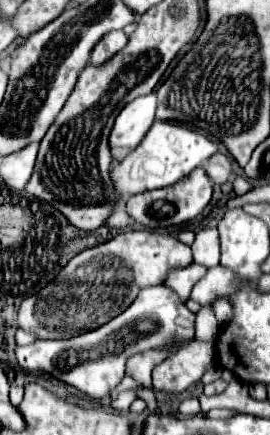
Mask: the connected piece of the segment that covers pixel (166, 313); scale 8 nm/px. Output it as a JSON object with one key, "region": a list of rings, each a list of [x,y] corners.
{"region":[[[166,286],[144,288],[138,298],[108,324],[68,340],[36,340],[30,346],[16,346],[16,358],[26,370],[46,370],[58,380],[86,392],[88,396],[100,400],[110,394],[110,390],[122,380],[126,358],[148,350],[162,348],[172,342],[192,338],[194,334],[194,314],[186,304]]]}

